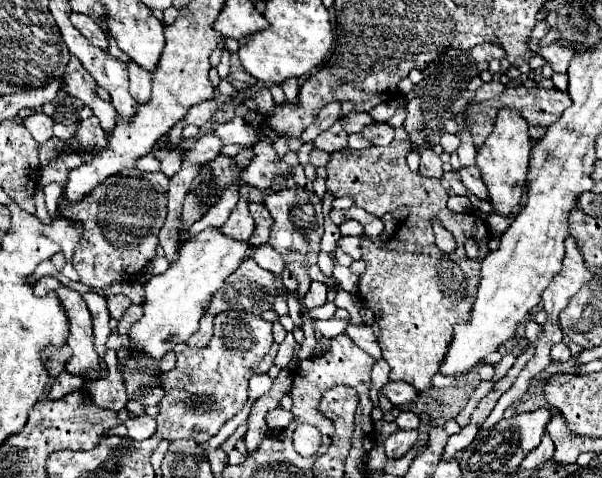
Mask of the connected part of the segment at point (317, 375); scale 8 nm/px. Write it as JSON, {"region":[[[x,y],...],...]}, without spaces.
{"region":[[[340,333],[338,337],[334,337],[332,347],[326,353],[310,357],[306,363],[300,361],[292,373],[292,391],[290,391],[290,397],[292,397],[290,411],[294,415],[294,425],[304,423],[316,427],[322,434],[322,449],[326,449],[332,439],[334,425],[319,409],[316,409],[322,393],[334,385],[348,385],[358,391],[360,405],[364,405],[364,401],[370,401],[368,389],[370,389],[370,371],[374,363],[376,361],[366,351],[362,351],[346,333]]]}

